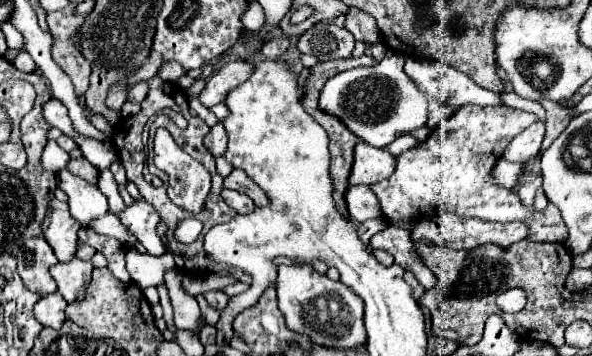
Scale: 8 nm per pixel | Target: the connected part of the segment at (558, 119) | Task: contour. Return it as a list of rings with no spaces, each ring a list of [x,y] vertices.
[[[546,98],[540,99],[538,102],[543,105],[547,114],[549,114],[545,122],[546,133],[542,143],[542,149],[540,149],[540,152],[543,153],[543,151],[547,150],[554,140],[565,130],[571,119],[571,114],[569,109],[565,109],[560,104]]]

